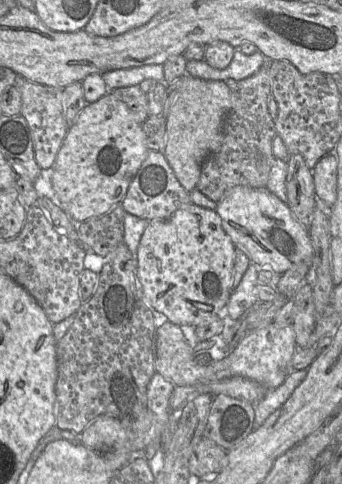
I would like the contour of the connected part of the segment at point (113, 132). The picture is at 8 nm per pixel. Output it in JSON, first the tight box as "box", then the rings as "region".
{"box":[51,90,148,223],"region":[[[110,90],[99,100],[87,103],[69,127],[51,166],[52,186],[60,202],[60,208],[72,221],[81,223],[106,213],[113,205],[120,204],[132,178],[146,158],[148,150],[142,124],[135,120],[127,105]]]}

